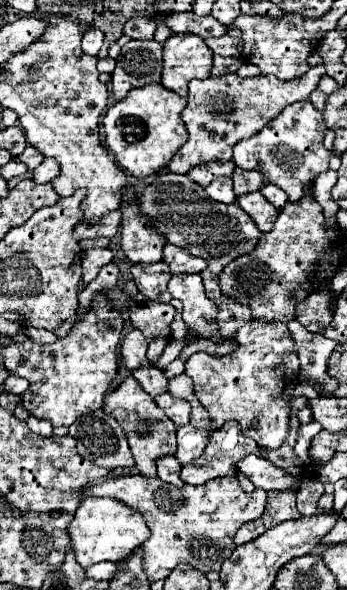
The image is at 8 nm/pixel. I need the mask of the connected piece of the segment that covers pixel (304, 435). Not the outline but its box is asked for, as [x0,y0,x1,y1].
[294,420,322,464]

